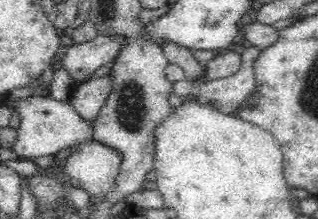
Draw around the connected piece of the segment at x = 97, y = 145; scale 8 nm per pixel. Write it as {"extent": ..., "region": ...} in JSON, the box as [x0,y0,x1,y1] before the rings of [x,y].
{"extent":[64,139,121,197],"region":[[[95,139],[75,146],[64,157],[66,175],[79,179],[89,197],[107,195],[115,185],[121,165],[121,152]]]}

